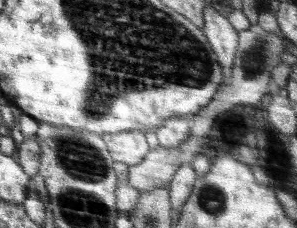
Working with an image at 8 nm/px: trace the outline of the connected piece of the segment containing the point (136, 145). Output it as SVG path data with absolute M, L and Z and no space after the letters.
M125 130L121 133L103 134L115 162L132 166L138 164L150 150L145 133L141 130Z

